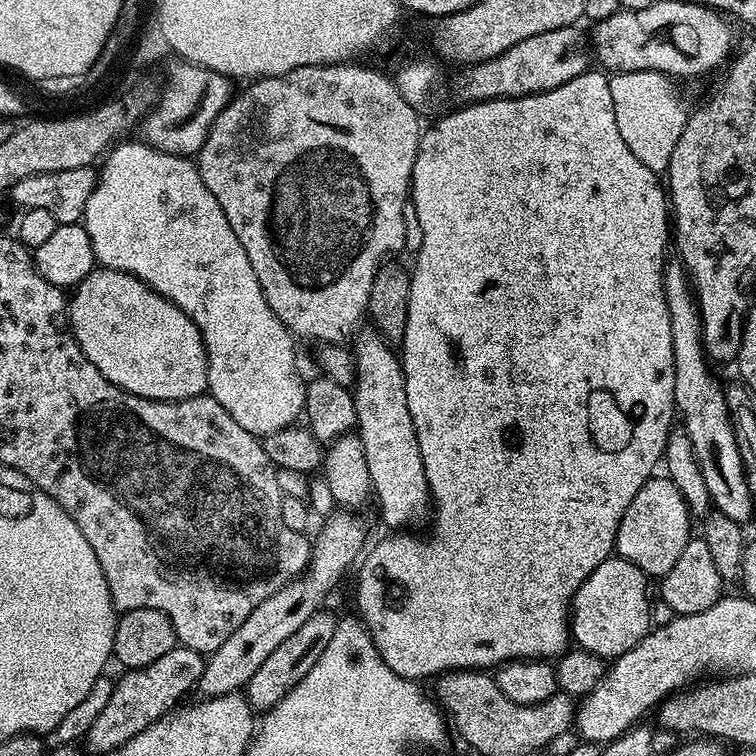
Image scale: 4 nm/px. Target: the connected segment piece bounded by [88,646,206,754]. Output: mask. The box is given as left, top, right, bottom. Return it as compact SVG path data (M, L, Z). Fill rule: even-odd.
M177 646L170 650L170 654L162 654L162 658L150 662L150 666L125 671L125 676L113 686L108 701L101 706L100 713L88 728L89 750L111 754L116 748L130 742L134 734L142 734L146 726L173 711L184 700L183 696L199 685L205 661L201 653Z

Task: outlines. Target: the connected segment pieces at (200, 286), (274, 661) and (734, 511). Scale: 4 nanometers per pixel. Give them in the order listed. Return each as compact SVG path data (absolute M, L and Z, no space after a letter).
M139 139L136 140L130 141L129 144L117 143L103 157L98 168L96 185L92 187L92 193L86 202L82 223L86 234L90 234L90 246L94 246L97 265L117 268L126 274L138 277L149 284L159 296L165 296L171 304L178 306L194 322L194 326L198 326L202 334L202 342L208 351L208 392L224 407L226 414L230 414L230 418L234 418L234 422L242 426L242 430L265 438L276 431L295 425L304 416L306 383L305 377L300 377L300 368L296 365L297 341L288 331L288 327L280 321L278 314L274 314L270 302L266 302L262 294L262 286L258 282L258 274L254 274L254 266L250 266L250 258L246 258L246 250L242 250L242 242L238 242L238 234L230 230L230 222L226 222L226 214L222 214L222 206L218 206L218 198L214 198L214 194L206 190L206 182L202 182L199 167L189 157L175 156L170 152L152 148Z
M320 610L308 618L299 630L286 638L254 672L254 676L244 688L245 695L253 709L265 712L273 708L298 681L309 673L310 667L317 662L327 643L333 638L336 629L337 617L326 611Z
M669 263L664 270L664 293L670 310L670 342L674 350L674 402L676 412L684 415L682 426L690 434L702 478L706 478L706 490L710 490L712 506L726 518L734 518L742 526L752 516L754 497L746 482L740 447L734 434L732 419L724 397L725 385L712 377L710 361L704 352L704 339L700 325L700 312L696 309L696 297L688 282L683 264Z

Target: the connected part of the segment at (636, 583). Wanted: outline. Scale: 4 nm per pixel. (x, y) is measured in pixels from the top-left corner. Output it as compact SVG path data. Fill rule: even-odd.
M613 555L582 582L572 599L570 636L579 647L601 658L626 654L653 627L652 609L648 600L649 577L634 562Z

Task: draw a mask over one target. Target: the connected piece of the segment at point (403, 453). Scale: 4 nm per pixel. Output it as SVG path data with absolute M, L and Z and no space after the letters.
M375 330L355 333L354 345L354 387L351 389L356 407L356 427L362 451L366 453L366 466L370 466L370 482L374 499L380 503L380 516L388 530L412 530L415 524L424 520L424 515L430 512L430 497L428 483L422 466L422 450L418 450L418 438L414 434L414 422L410 418L410 406L406 406L406 378L402 360L396 356L387 340L380 337Z

